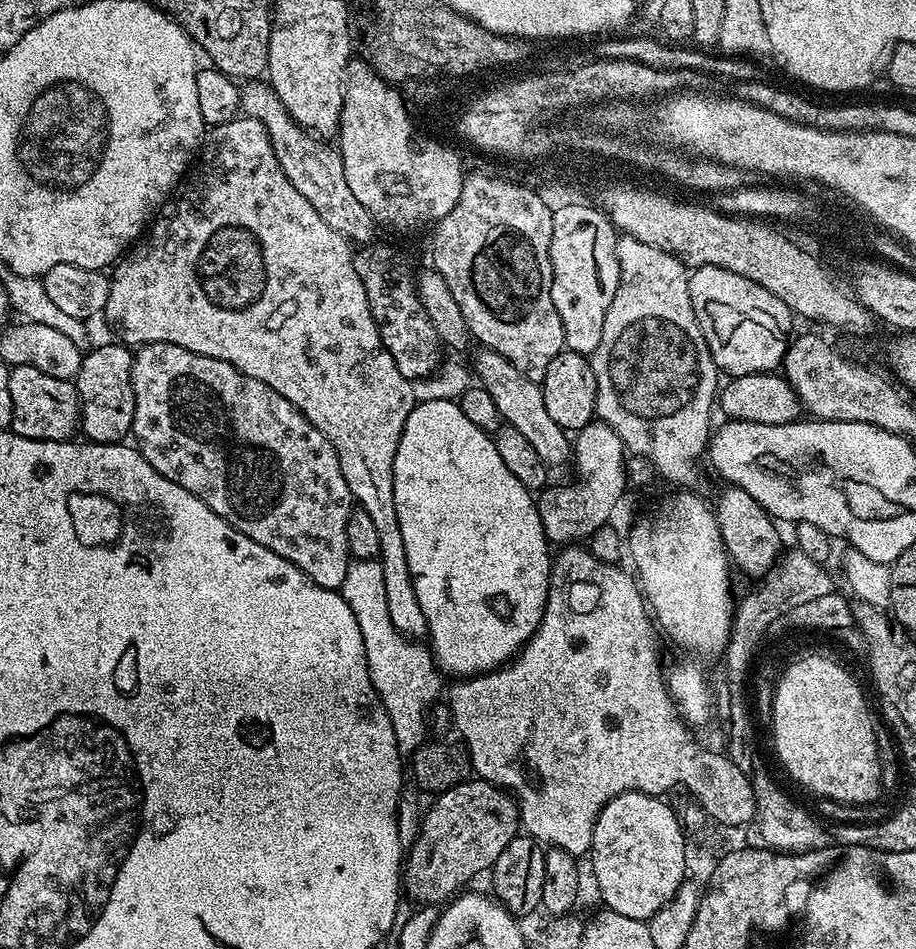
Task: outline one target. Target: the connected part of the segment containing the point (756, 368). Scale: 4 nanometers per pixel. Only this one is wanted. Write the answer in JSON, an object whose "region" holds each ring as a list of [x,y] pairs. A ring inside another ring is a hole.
{"region":[[[718,266],[692,268],[688,285],[698,326],[721,373],[728,372],[729,377],[745,376],[771,372],[783,365],[793,335],[794,314],[782,298],[774,298],[774,294],[758,286],[758,282],[750,282],[750,278],[742,278],[742,274]]]}

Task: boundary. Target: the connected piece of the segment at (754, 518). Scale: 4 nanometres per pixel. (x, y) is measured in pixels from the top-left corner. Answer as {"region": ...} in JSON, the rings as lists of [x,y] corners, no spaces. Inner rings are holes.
{"region":[[[731,486],[721,487],[720,497],[714,500],[714,513],[716,525],[720,528],[724,549],[728,551],[728,559],[733,565],[736,564],[748,576],[761,578],[780,560],[780,532],[777,521],[769,516],[768,512],[746,494],[746,490]]]}

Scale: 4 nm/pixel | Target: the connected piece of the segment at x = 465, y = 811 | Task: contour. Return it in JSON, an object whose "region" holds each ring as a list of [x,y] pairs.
{"region":[[[469,778],[454,787],[446,789],[435,797],[432,809],[424,816],[424,825],[412,844],[412,849],[407,849],[406,859],[402,864],[402,888],[412,900],[417,900],[417,905],[430,904],[443,905],[451,901],[460,889],[471,882],[475,876],[487,873],[498,862],[498,854],[510,846],[510,842],[521,831],[520,812],[516,809],[516,802],[503,788],[479,778]]]}

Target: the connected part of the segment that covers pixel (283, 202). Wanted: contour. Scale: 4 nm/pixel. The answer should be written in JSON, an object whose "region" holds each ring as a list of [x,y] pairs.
{"region":[[[241,115],[224,124],[219,124],[213,127],[207,133],[206,139],[203,141],[202,147],[198,153],[198,159],[195,161],[194,167],[185,175],[182,183],[177,187],[174,195],[165,203],[164,207],[160,209],[158,215],[153,219],[150,227],[147,229],[146,235],[111,269],[110,279],[108,282],[110,286],[110,298],[106,298],[106,306],[104,307],[102,316],[103,319],[108,319],[108,324],[117,332],[119,339],[128,346],[143,346],[145,344],[173,344],[174,346],[182,346],[186,350],[190,350],[194,354],[202,354],[210,358],[218,358],[222,362],[230,362],[230,366],[234,366],[242,374],[246,374],[250,378],[258,378],[258,382],[266,382],[266,386],[270,386],[274,390],[278,390],[278,394],[282,394],[282,398],[289,400],[291,404],[298,409],[305,418],[314,425],[318,430],[322,430],[322,434],[326,434],[326,438],[330,442],[330,446],[334,446],[334,454],[338,454],[338,466],[342,466],[342,478],[346,478],[346,486],[350,490],[353,501],[362,509],[366,510],[366,514],[370,514],[370,518],[374,522],[374,530],[378,530],[378,546],[380,547],[379,562],[382,566],[382,578],[386,581],[386,606],[390,606],[390,622],[394,622],[394,626],[400,631],[403,636],[409,638],[424,638],[428,635],[428,623],[426,622],[426,614],[422,614],[422,606],[418,606],[418,598],[414,594],[414,586],[410,578],[410,566],[406,562],[406,546],[402,542],[402,526],[398,526],[398,510],[394,510],[394,454],[398,454],[398,442],[402,438],[402,430],[406,426],[406,418],[410,418],[410,410],[416,407],[418,401],[414,390],[412,389],[413,381],[402,378],[402,374],[398,374],[398,366],[394,366],[394,358],[390,357],[390,352],[386,350],[385,344],[381,340],[381,334],[378,326],[372,317],[372,311],[368,305],[366,298],[366,286],[362,286],[362,278],[358,276],[358,270],[354,268],[354,248],[353,245],[342,234],[338,234],[338,230],[334,230],[322,222],[322,214],[318,214],[318,210],[314,210],[314,206],[310,206],[310,202],[306,202],[306,198],[302,198],[302,194],[298,194],[298,190],[294,190],[294,186],[290,182],[290,178],[286,178],[286,174],[282,170],[282,166],[276,157],[276,151],[272,149],[272,143],[268,137],[268,131],[262,126],[262,122],[252,120],[249,116]]]}

